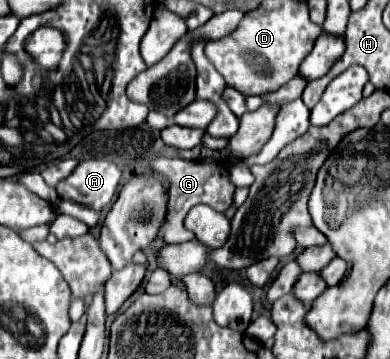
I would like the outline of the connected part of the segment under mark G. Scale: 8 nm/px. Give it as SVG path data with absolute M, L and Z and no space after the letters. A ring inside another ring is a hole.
M158 157L150 163L150 171L160 173L166 179L168 187L168 211L162 225L162 239L164 243L186 243L192 241L194 235L184 227L184 217L194 205L210 205L216 211L226 211L232 205L236 187L230 181L230 167L224 163L204 163L204 161L184 161L184 159L168 159Z

